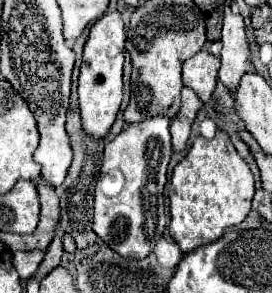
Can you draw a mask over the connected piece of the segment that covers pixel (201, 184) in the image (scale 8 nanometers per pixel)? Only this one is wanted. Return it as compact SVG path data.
M217 131L211 141L197 137L187 157L173 169L169 187L169 233L179 249L189 253L201 245L217 241L225 229L239 225L251 209L251 199L253 173L235 151L229 135L225 131Z

